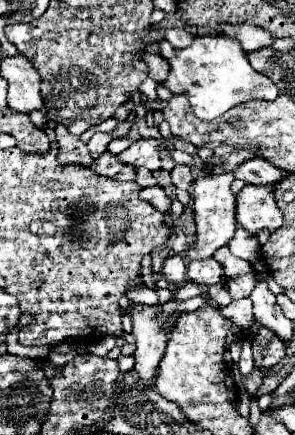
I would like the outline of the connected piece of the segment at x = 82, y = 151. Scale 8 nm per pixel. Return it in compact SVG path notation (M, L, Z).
M57 125L55 133L57 133L57 145L59 145L57 159L61 163L73 163L73 165L91 167L93 160L87 145L79 137L71 135L63 125Z

